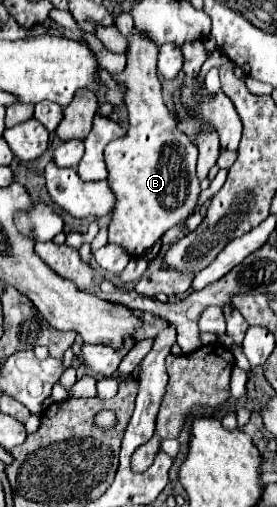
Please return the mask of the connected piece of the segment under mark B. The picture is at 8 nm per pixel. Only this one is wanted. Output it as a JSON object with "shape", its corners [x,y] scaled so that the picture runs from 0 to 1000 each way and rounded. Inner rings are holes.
{"shape":[[[498,53],[477,57],[455,97],[455,136],[404,156],[448,168],[440,199],[462,219],[462,262],[375,294],[390,365],[419,389],[390,479],[455,491],[469,507],[513,507],[621,444],[664,436],[708,408],[722,365],[708,349],[715,290],[635,254],[635,235],[585,199],[563,148],[570,89]]]}

